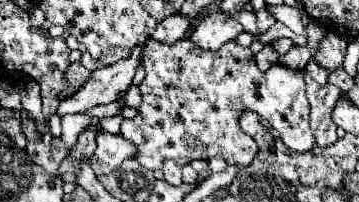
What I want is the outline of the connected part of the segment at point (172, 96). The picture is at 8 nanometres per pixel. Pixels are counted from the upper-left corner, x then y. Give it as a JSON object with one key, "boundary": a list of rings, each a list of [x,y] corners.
{"boundary":[[[149,39],[143,65],[147,73],[139,85],[143,103],[135,119],[123,121],[121,135],[135,143],[135,159],[145,169],[157,171],[165,159],[173,159],[179,167],[193,159],[211,159],[215,155],[225,159],[227,151],[239,145],[237,141],[243,135],[239,117],[245,109],[255,111],[275,125],[289,149],[305,153],[315,145],[309,129],[303,71],[273,65],[263,73],[257,69],[253,53],[235,41],[227,41],[219,51],[205,53],[191,41],[179,41],[167,47],[167,43]]]}

